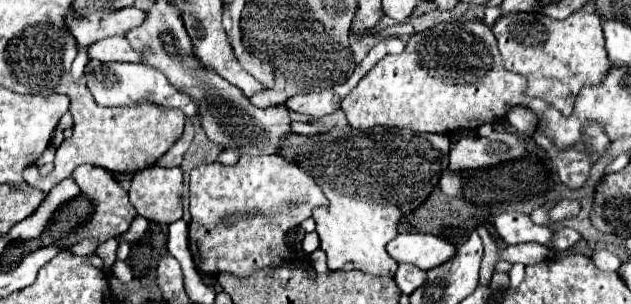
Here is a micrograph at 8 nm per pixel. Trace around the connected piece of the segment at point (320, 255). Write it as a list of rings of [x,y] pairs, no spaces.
[[[315,250],[311,254],[311,262],[313,262],[313,268],[319,272],[319,274],[329,274],[329,266],[327,266],[327,258],[325,258],[325,252],[323,250]]]

